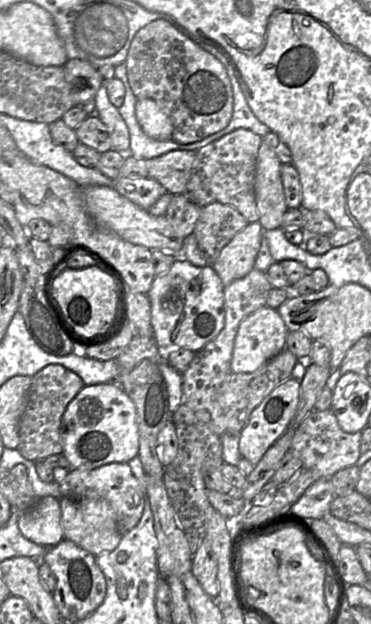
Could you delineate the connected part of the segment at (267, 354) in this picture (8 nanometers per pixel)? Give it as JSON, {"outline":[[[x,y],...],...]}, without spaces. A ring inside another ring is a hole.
{"outline":[[[264,306],[246,316],[240,323],[234,341],[230,363],[234,373],[251,373],[278,355],[286,348],[289,330],[276,309]]]}

